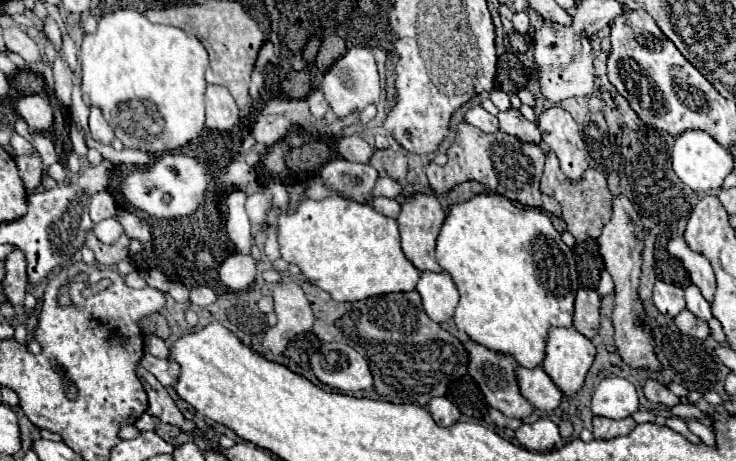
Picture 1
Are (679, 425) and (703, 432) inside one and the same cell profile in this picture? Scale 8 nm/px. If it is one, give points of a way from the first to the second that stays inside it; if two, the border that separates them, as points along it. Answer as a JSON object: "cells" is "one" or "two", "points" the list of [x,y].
{"cells":"two","points":[[687,421],[688,428],[696,436],[698,436],[700,440],[702,440],[702,443]]}

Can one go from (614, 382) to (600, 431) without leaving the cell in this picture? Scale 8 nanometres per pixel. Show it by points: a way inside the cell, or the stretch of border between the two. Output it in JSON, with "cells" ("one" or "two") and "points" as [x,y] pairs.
{"cells":"two","points":[[593,415],[604,416],[604,418],[611,418],[614,420],[623,420],[624,418],[632,417]]}

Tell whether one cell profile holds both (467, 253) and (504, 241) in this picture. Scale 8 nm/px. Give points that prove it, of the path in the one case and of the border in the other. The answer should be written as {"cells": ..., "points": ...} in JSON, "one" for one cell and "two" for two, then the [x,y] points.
{"cells":"one","points":[[465,247]]}

